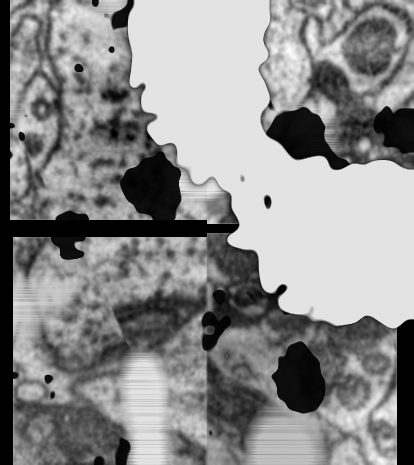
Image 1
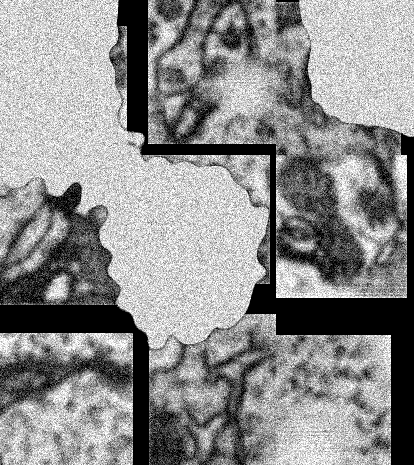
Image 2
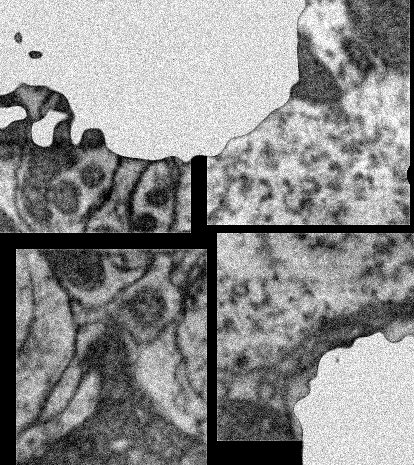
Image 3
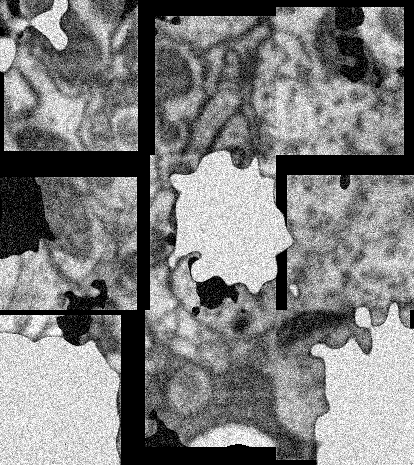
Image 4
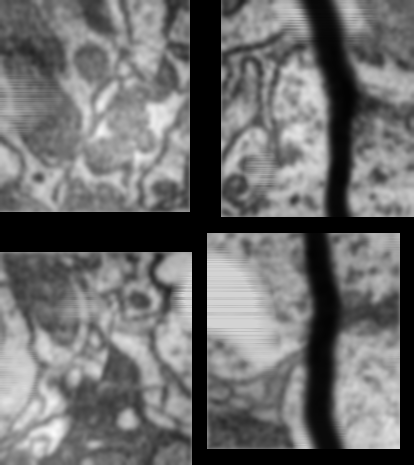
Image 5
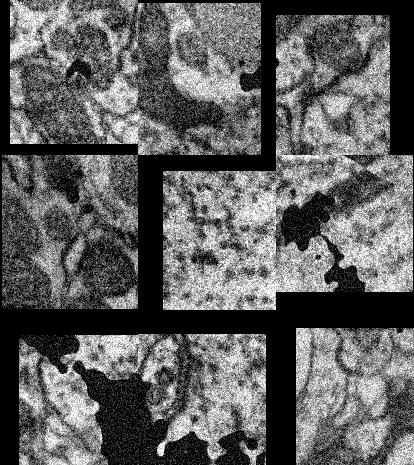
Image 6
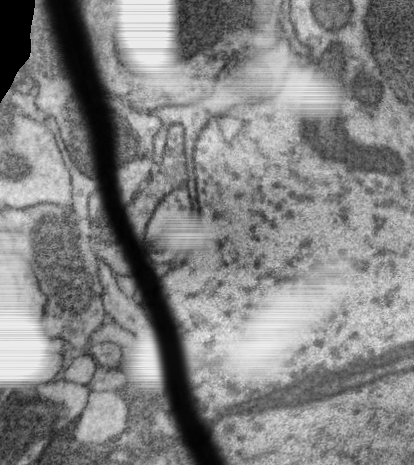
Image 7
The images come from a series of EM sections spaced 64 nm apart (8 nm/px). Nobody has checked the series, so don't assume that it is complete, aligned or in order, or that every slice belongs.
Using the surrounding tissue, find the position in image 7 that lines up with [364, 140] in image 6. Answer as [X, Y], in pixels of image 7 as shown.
[251, 166]

